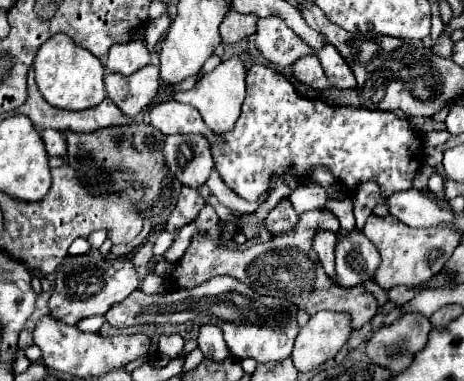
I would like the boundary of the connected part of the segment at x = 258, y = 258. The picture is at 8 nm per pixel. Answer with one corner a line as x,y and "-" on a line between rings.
310,210
300,214
298,230
294,234
286,234
282,238
272,238
268,242
258,242
246,250
226,250
206,238
206,234
194,234
188,250
176,262
170,284
180,288
194,288
214,276
232,276
242,284
250,286
258,294
264,296
278,296
288,302
294,302
300,310
308,314
316,314
320,310
334,310
334,312
350,312
352,314
352,328
362,328
366,322
374,318
378,312
376,298
364,290
364,286
354,286
350,290
340,288
332,282
330,276
322,270
318,256
310,250
310,234
318,230
318,226
340,232
340,222
330,210

